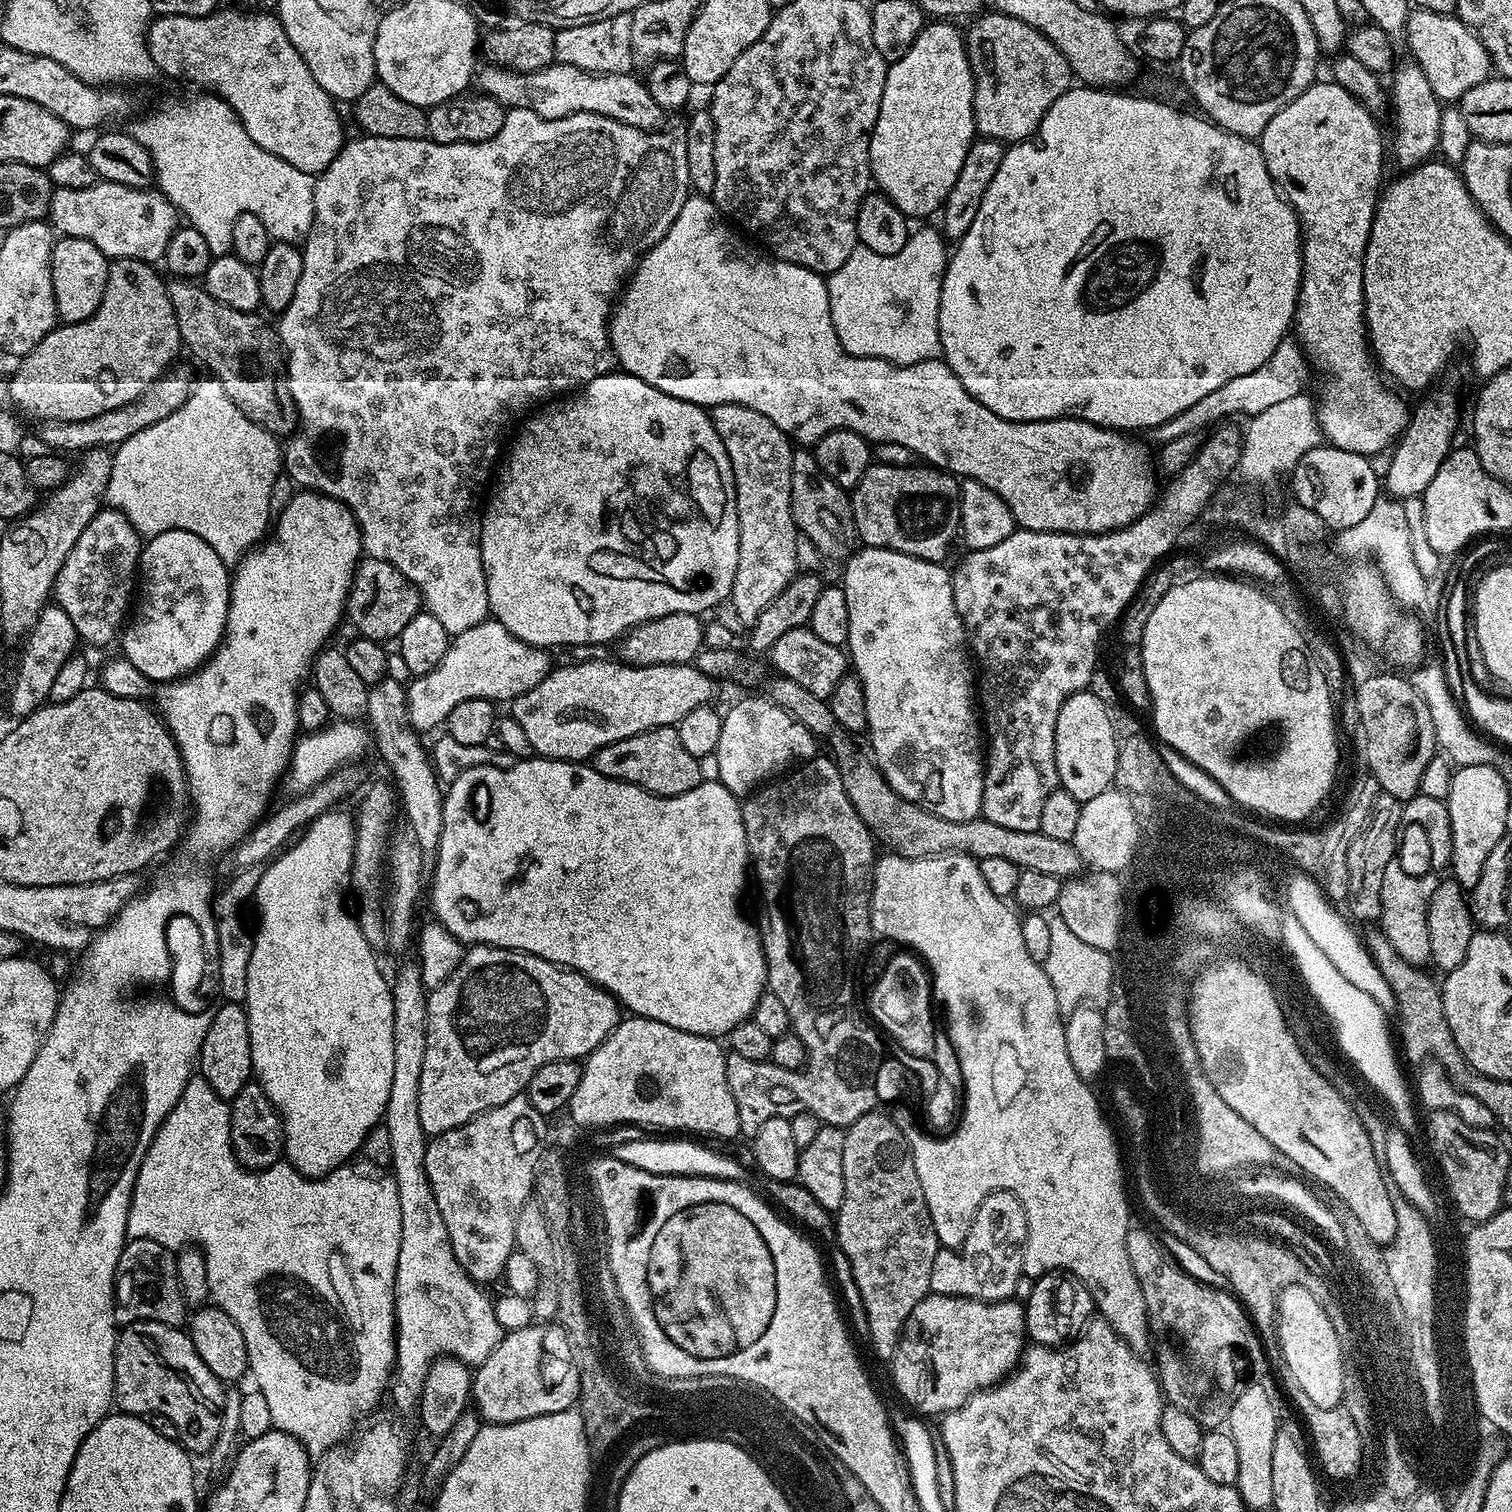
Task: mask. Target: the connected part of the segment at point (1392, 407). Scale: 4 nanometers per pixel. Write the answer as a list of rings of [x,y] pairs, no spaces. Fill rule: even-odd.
[[[1312,83],[1302,94],[1298,94],[1298,98],[1282,106],[1282,110],[1266,122],[1266,130],[1262,130],[1258,143],[1266,170],[1270,170],[1270,178],[1300,219],[1304,265],[1296,303],[1294,336],[1311,367],[1328,375],[1315,405],[1320,435],[1331,447],[1372,458],[1375,452],[1383,448],[1391,449],[1395,445],[1410,415],[1409,405],[1404,405],[1405,397],[1395,387],[1389,386],[1378,371],[1368,343],[1368,328],[1364,325],[1364,255],[1376,202],[1382,191],[1380,175],[1384,172],[1386,136],[1384,140],[1376,125],[1377,117],[1367,105],[1361,103],[1359,97],[1352,96],[1336,83],[1320,83]]]

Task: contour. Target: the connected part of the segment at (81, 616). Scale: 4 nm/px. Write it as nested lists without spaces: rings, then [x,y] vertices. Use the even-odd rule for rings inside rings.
[[[104,506],[90,526],[82,530],[82,538],[74,542],[74,550],[66,554],[66,562],[58,570],[54,604],[66,610],[66,618],[74,622],[77,637],[83,643],[85,640],[85,645],[107,646],[115,636],[117,639],[121,635],[134,600],[141,551],[142,537],[126,514]]]

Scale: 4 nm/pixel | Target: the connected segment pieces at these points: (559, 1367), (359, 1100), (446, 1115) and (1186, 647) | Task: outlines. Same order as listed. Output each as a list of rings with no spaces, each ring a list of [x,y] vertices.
[[[533,1322],[522,1330],[505,1332],[498,1346],[475,1369],[472,1377],[471,1403],[481,1421],[489,1424],[513,1424],[542,1414],[558,1414],[576,1403],[579,1392],[579,1374],[576,1356],[566,1330],[558,1322]]]
[[[333,810],[322,814],[303,829],[300,841],[289,843],[261,871],[256,887],[254,904],[260,907],[260,925],[254,928],[250,970],[246,970],[246,998],[242,1001],[248,1012],[250,1030],[250,1058],[255,1079],[262,1086],[266,1098],[280,1113],[284,1129],[284,1151],[287,1163],[296,1167],[304,1176],[327,1176],[336,1168],[345,1167],[353,1155],[359,1153],[362,1142],[370,1130],[383,1121],[384,1111],[390,1098],[390,1082],[394,1079],[394,1002],[389,977],[384,977],[380,964],[376,961],[374,946],[367,940],[367,931],[348,913],[344,905],[344,895],[353,887],[352,864],[355,862],[356,825],[351,812]]]
[[[473,944],[465,951],[459,966],[437,988],[428,992],[428,1033],[426,1034],[426,1059],[422,1061],[422,1078],[418,1086],[418,1118],[422,1118],[422,1130],[429,1137],[440,1136],[446,1130],[454,1130],[463,1124],[469,1124],[480,1112],[490,1110],[494,1106],[502,1106],[502,1102],[510,1102],[510,1098],[521,1095],[527,1089],[530,1078],[546,1062],[555,1060],[579,1061],[586,1058],[605,1038],[615,1030],[622,1019],[622,1005],[616,997],[611,996],[604,988],[600,988],[590,978],[572,968],[563,968],[561,964],[546,962],[546,958],[538,958],[534,954],[526,954],[509,948],[495,948],[489,944]]]
[[[1197,574],[1194,582],[1174,586],[1154,606],[1154,614],[1146,621],[1144,633],[1138,645],[1140,666],[1146,678],[1148,693],[1152,699],[1152,728],[1155,739],[1165,748],[1173,748],[1210,774],[1232,797],[1245,800],[1251,807],[1264,808],[1272,820],[1304,820],[1324,799],[1336,780],[1336,767],[1340,764],[1340,744],[1336,741],[1336,716],[1332,713],[1332,696],[1328,684],[1320,680],[1320,674],[1312,669],[1312,664],[1304,660],[1304,648],[1298,647],[1296,632],[1290,631],[1290,625],[1274,610],[1266,606],[1266,601],[1259,597],[1252,582],[1244,578],[1233,578],[1223,574]]]

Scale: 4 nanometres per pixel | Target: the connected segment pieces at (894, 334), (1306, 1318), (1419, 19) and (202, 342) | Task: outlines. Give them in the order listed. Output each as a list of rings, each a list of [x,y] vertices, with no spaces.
[[[920,228],[909,235],[906,246],[898,254],[874,254],[874,250],[857,246],[838,266],[836,272],[827,277],[830,298],[830,318],[842,342],[844,351],[851,356],[865,356],[889,360],[892,364],[917,364],[923,360],[939,360],[942,356],[942,342],[938,330],[938,306],[942,298],[944,271],[948,269],[949,245],[939,231]]]
[[[1291,1284],[1280,1291],[1276,1304],[1274,1336],[1276,1340],[1280,1339],[1280,1356],[1284,1359],[1285,1366],[1288,1367],[1287,1375],[1292,1376],[1294,1382],[1298,1382],[1298,1386],[1302,1386],[1304,1393],[1310,1397],[1310,1402],[1314,1402],[1314,1406],[1323,1408],[1339,1408],[1344,1399],[1344,1354],[1340,1348],[1338,1336],[1331,1335],[1332,1327],[1329,1322],[1323,1320],[1320,1307],[1312,1298],[1313,1295],[1304,1292],[1298,1284]]]
[[[1411,9],[1405,22],[1404,38],[1410,48],[1409,54],[1413,61],[1417,62],[1421,70],[1426,74],[1432,90],[1440,101],[1446,104],[1458,102],[1467,90],[1480,85],[1482,81],[1489,79],[1492,72],[1491,60],[1488,51],[1482,46],[1482,42],[1466,27],[1459,17],[1449,14],[1439,15],[1434,11],[1424,9]]]
[[[172,278],[167,281],[167,286],[183,347],[187,351],[189,348],[212,371],[209,373],[214,379],[222,382],[226,394],[230,394],[230,402],[234,402],[234,406],[238,406],[238,410],[242,410],[242,414],[246,414],[250,422],[262,426],[277,438],[291,437],[297,431],[298,417],[294,402],[290,398],[288,378],[285,375],[286,364],[280,357],[282,349],[273,325],[271,328],[256,312],[234,310],[234,306],[214,299],[203,286],[191,279]]]

